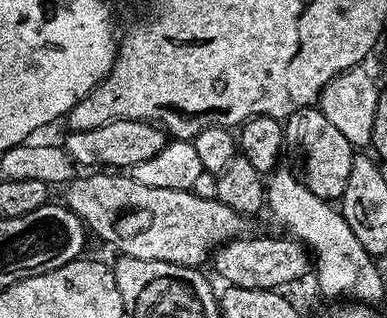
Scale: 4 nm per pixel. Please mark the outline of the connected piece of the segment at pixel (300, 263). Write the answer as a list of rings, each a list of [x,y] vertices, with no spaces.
[[[237,237],[228,240],[214,255],[216,271],[225,280],[225,284],[242,289],[266,289],[274,291],[284,289],[287,283],[296,283],[310,271],[310,252],[303,243],[291,237],[284,239],[244,239]]]

